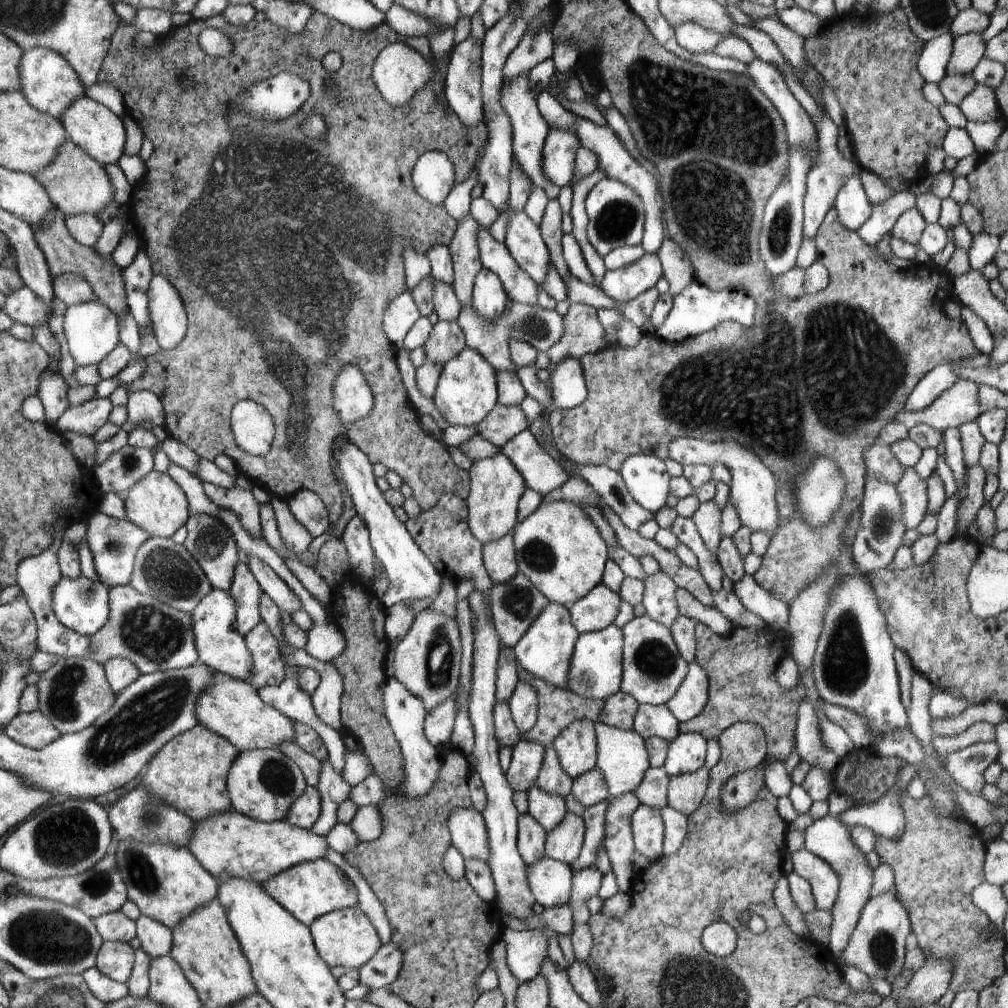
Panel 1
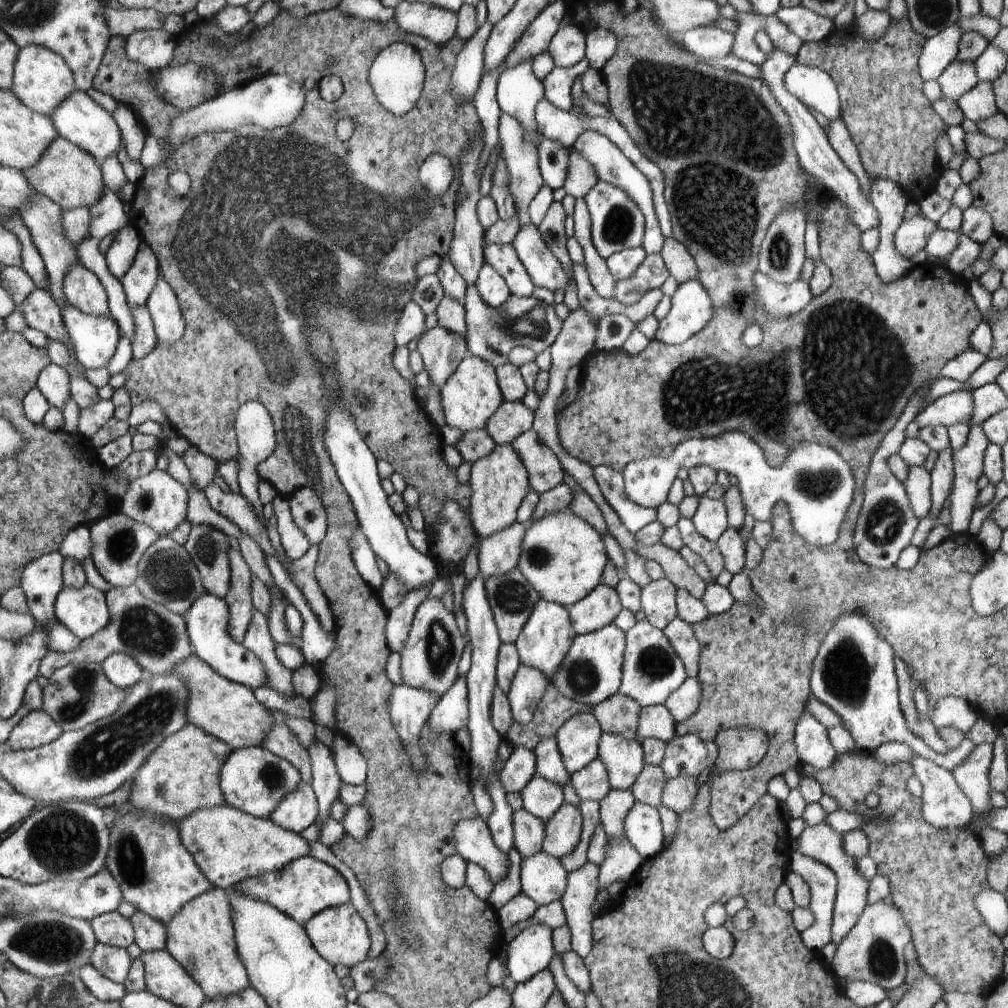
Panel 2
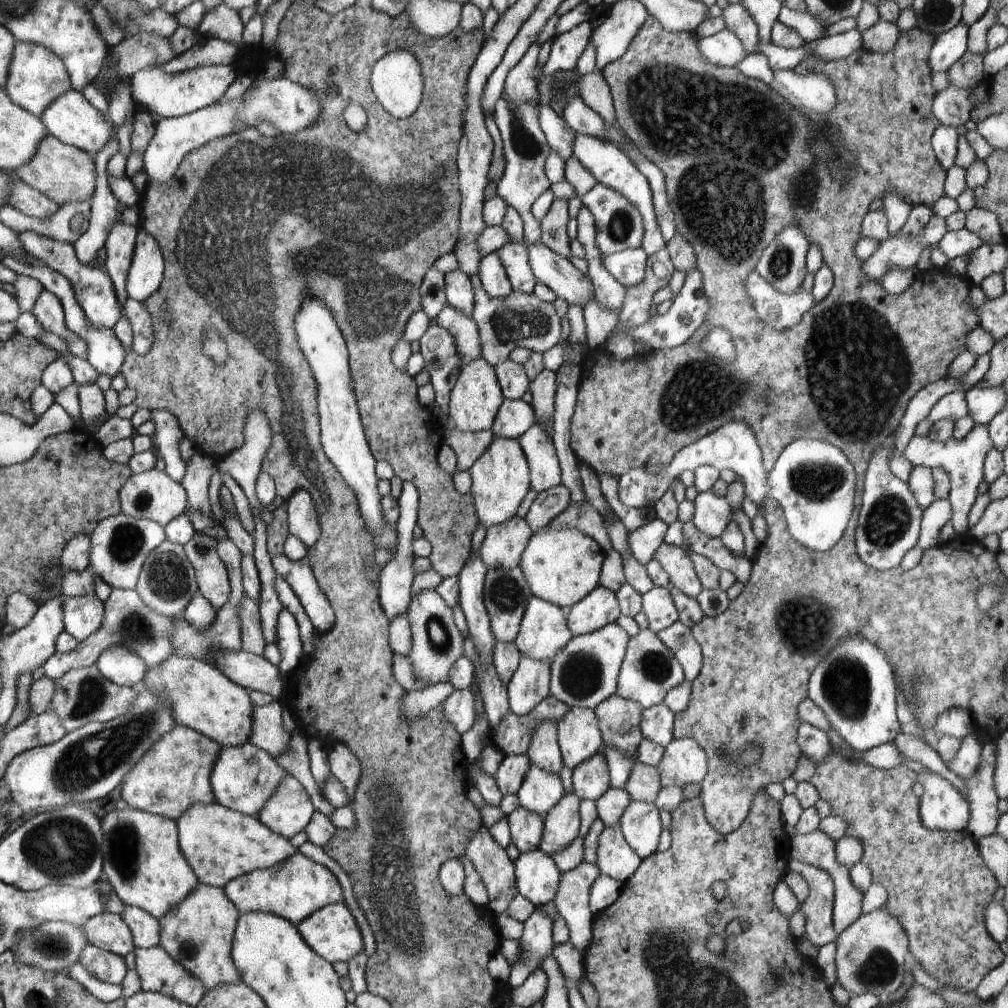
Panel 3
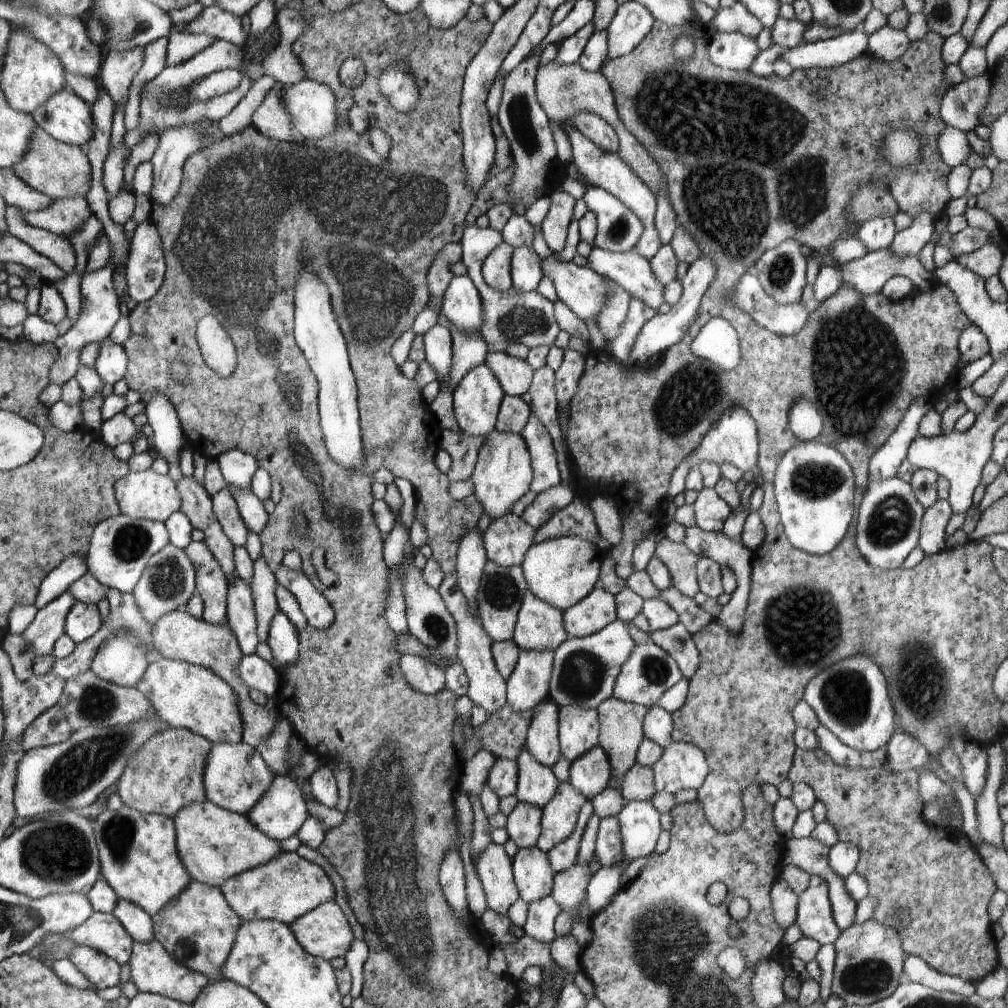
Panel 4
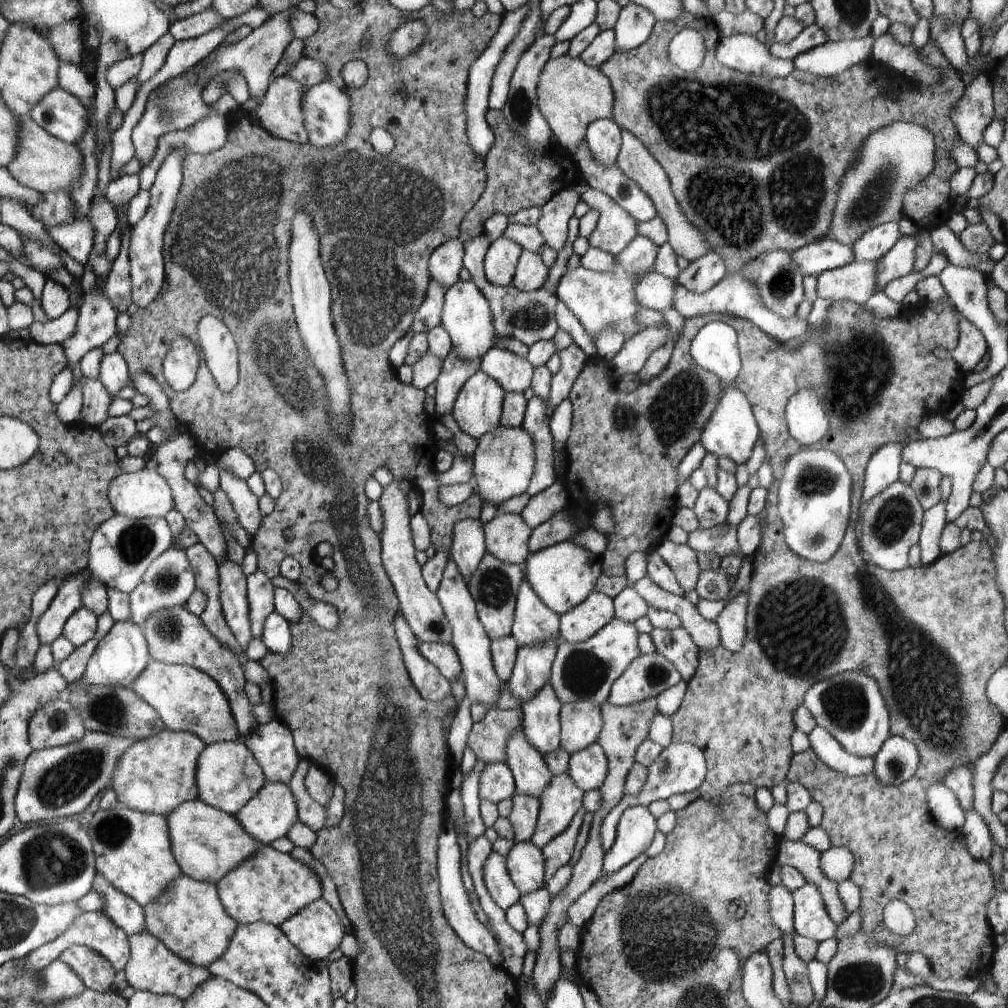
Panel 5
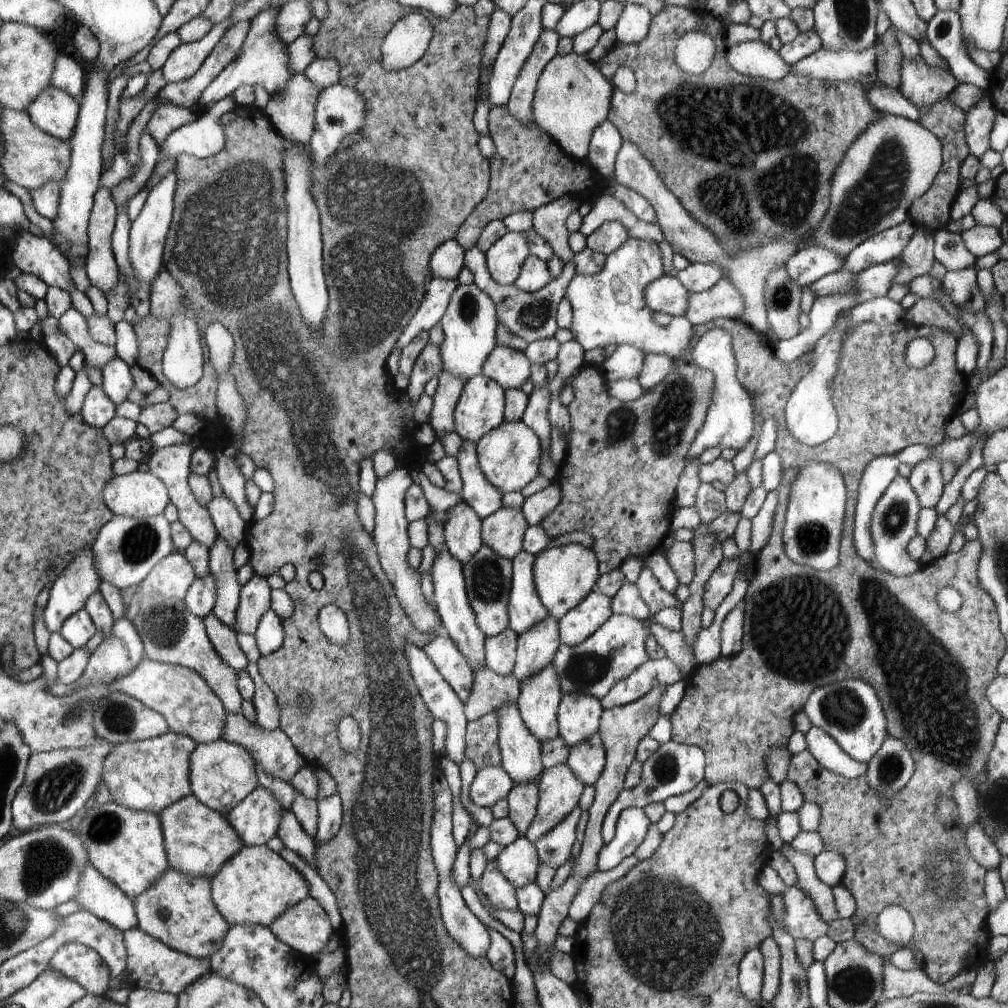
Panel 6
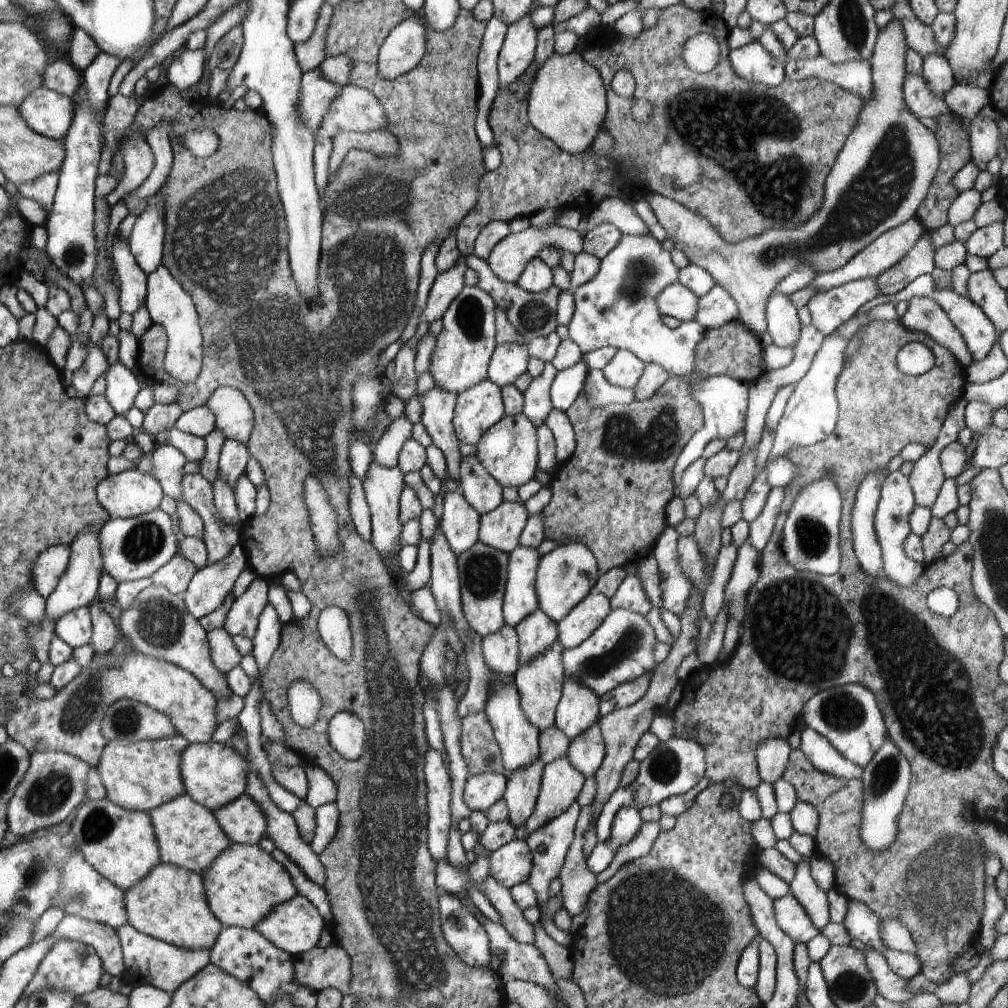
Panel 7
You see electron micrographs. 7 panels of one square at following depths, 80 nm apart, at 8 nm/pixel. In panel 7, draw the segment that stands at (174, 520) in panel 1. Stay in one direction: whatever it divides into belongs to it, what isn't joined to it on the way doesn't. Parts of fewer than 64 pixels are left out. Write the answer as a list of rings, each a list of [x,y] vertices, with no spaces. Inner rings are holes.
[[[133,468],[108,475],[98,486],[96,496],[111,519],[137,517],[159,508],[163,488],[154,476]]]

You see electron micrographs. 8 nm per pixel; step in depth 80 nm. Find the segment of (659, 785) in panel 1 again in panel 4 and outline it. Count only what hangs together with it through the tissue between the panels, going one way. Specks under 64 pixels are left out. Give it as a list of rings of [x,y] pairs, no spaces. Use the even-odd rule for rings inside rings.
[[[636,762],[624,776],[620,790],[626,802],[650,801],[656,793],[654,770]]]

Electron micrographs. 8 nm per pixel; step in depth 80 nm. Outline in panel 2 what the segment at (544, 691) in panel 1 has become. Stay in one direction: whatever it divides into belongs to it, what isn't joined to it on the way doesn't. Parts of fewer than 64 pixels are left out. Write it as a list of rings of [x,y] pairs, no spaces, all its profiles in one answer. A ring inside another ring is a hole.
[[[549,682],[532,720],[523,725],[514,722],[502,740],[509,743],[512,748],[524,747],[532,751],[539,740],[555,736],[562,723],[573,714],[592,710],[593,707],[577,703],[560,694],[560,691]]]

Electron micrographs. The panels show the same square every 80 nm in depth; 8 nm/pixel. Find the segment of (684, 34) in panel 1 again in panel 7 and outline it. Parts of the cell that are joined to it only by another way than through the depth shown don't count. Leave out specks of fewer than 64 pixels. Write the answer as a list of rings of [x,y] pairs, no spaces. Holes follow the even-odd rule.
[[[752,41],[729,52],[732,70],[746,82],[766,85],[768,88],[780,86],[785,78],[783,65],[774,58],[759,41]]]

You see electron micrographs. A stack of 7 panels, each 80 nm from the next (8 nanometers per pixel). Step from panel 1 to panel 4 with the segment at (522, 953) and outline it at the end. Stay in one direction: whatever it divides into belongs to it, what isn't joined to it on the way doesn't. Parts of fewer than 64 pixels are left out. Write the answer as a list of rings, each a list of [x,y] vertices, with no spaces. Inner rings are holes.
[[[551,896],[528,903],[527,922],[523,929],[525,935],[549,946],[556,935],[554,929],[556,918],[561,913]]]

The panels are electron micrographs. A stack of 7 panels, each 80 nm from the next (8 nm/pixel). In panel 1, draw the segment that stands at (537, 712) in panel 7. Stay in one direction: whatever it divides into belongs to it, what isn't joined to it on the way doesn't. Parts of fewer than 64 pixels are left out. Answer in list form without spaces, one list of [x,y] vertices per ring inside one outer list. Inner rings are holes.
[[[545,747],[541,767],[535,782],[542,790],[564,798],[571,792],[573,780],[564,772],[554,747]]]

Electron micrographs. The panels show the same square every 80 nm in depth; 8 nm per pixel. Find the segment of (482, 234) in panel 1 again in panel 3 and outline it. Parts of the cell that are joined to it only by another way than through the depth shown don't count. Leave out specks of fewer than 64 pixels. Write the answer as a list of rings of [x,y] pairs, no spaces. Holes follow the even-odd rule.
[[[524,243],[506,244],[502,248],[498,248],[494,254],[498,254],[498,260],[504,266],[504,272],[506,272],[511,289],[524,294],[533,293],[537,282],[530,270],[528,250],[526,250]]]

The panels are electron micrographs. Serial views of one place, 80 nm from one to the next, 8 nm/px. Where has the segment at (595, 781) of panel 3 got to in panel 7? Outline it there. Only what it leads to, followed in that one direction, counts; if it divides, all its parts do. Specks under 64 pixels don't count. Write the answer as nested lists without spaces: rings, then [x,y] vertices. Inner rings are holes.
[[[598,723],[589,726],[569,742],[567,757],[585,778],[593,777],[605,757],[605,742]]]

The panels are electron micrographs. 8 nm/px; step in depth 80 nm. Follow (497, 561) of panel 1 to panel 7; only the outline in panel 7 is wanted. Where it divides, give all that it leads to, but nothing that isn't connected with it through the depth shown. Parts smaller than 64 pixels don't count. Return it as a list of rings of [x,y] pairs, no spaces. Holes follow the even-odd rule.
[[[503,500],[491,511],[479,515],[479,541],[510,554],[519,545],[528,517],[522,502]]]

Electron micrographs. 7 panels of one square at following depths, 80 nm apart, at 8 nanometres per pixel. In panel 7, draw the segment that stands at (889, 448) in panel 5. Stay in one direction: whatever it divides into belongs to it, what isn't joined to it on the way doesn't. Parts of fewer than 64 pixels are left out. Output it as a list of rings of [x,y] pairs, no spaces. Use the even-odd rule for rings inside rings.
[[[896,455],[890,460],[886,473],[871,473],[860,483],[857,490],[851,514],[853,549],[860,568],[873,577],[883,576],[883,554],[873,527],[881,486],[884,477],[892,471],[898,471],[903,462],[903,458]]]

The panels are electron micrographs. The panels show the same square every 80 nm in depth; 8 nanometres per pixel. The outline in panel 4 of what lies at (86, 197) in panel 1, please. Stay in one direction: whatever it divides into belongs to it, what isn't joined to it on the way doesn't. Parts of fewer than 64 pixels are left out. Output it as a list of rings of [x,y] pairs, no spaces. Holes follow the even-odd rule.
[[[39,127],[32,136],[31,145],[28,146],[28,152],[24,154],[22,162],[11,170],[14,170],[22,182],[52,201],[86,197],[91,188],[92,168],[85,149],[59,142]]]

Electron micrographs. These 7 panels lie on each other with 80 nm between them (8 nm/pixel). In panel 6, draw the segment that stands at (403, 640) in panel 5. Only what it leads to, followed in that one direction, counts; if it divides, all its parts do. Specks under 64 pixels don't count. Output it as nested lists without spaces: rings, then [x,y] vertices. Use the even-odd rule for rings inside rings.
[[[412,640],[407,641],[405,653],[422,700],[426,703],[428,710],[434,715],[434,718],[442,720],[442,722],[446,724],[445,755],[447,755],[454,764],[460,766],[465,758],[465,732],[467,729],[463,702],[456,692],[452,690],[448,682],[446,682],[446,677],[434,666],[434,663],[426,656],[426,653],[421,648],[418,648]]]

